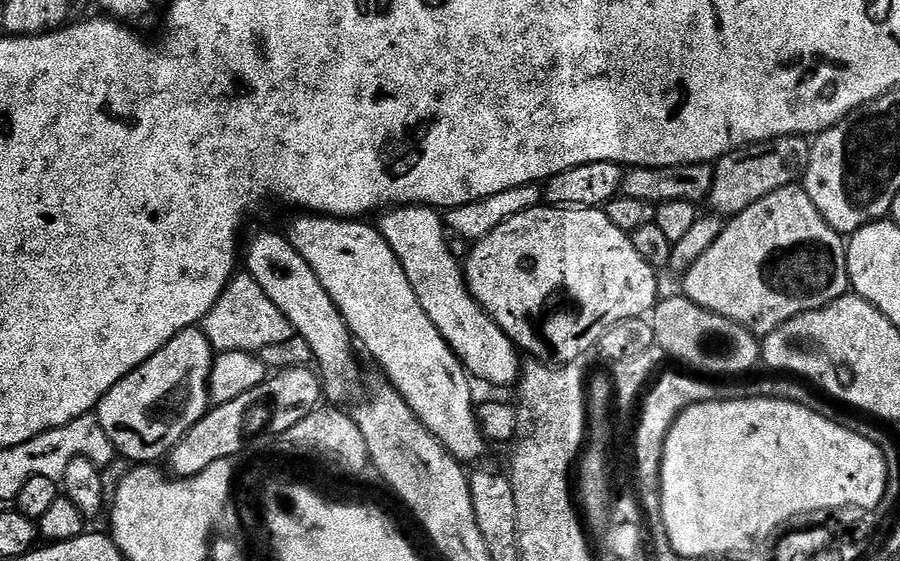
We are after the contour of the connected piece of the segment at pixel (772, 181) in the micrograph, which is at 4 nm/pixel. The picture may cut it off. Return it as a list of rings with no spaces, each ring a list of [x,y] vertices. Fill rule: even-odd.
[[[779,136],[773,140],[763,140],[760,144],[745,144],[743,148],[728,152],[715,161],[712,170],[714,182],[707,199],[707,203],[712,204],[711,211],[721,218],[740,216],[742,210],[754,206],[758,198],[766,198],[766,194],[774,194],[774,190],[782,190],[782,186],[800,184],[810,166],[811,153],[811,143],[803,136]]]

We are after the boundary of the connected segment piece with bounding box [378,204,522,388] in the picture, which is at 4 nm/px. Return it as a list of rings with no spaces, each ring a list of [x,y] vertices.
[[[405,204],[387,209],[380,218],[380,233],[390,242],[390,250],[394,250],[402,270],[406,270],[406,278],[410,278],[410,286],[414,286],[426,318],[434,322],[438,334],[442,334],[452,353],[464,365],[464,371],[469,377],[496,388],[519,385],[521,353],[470,294],[461,261],[451,252],[445,217],[437,209],[422,204]]]

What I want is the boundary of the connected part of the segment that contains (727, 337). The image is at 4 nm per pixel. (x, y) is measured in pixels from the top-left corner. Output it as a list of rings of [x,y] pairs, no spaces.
[[[683,294],[666,296],[657,303],[656,307],[650,313],[650,323],[654,330],[654,338],[656,339],[655,347],[663,350],[665,357],[672,359],[673,356],[674,359],[681,360],[684,364],[689,364],[689,366],[684,365],[689,369],[695,370],[700,374],[707,374],[712,378],[736,378],[732,376],[740,376],[743,372],[750,371],[756,363],[758,365],[761,363],[761,341],[758,339],[756,333],[751,332],[749,328],[744,328],[730,318],[719,316],[702,306],[698,306]]]

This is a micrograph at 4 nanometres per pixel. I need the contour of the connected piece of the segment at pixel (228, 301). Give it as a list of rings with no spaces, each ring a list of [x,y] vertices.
[[[247,272],[235,273],[218,302],[201,320],[200,329],[215,351],[257,353],[266,346],[286,342],[295,335],[288,320],[267,298],[251,275]]]

